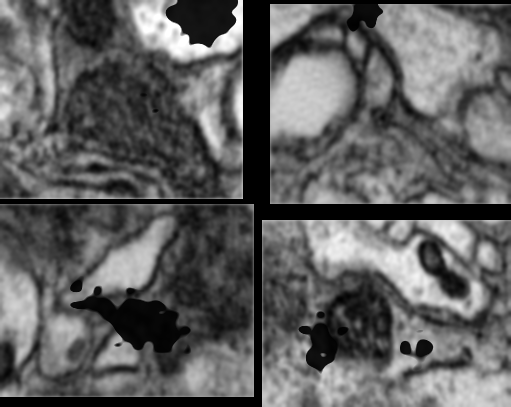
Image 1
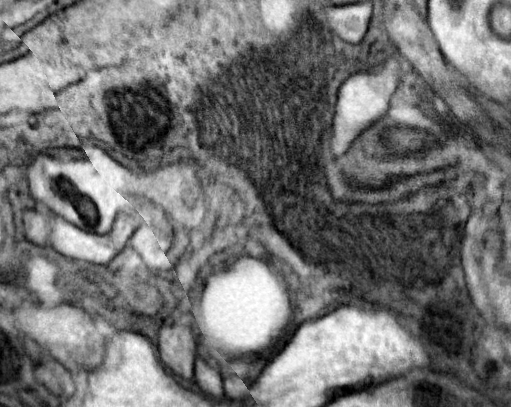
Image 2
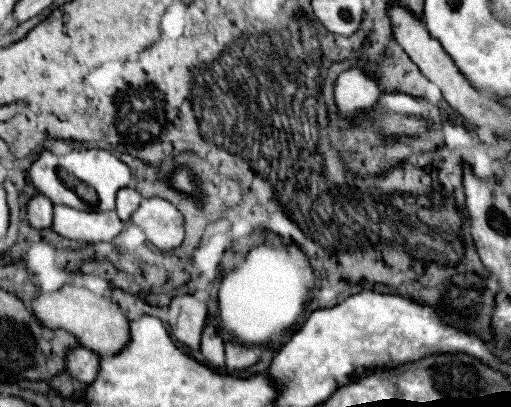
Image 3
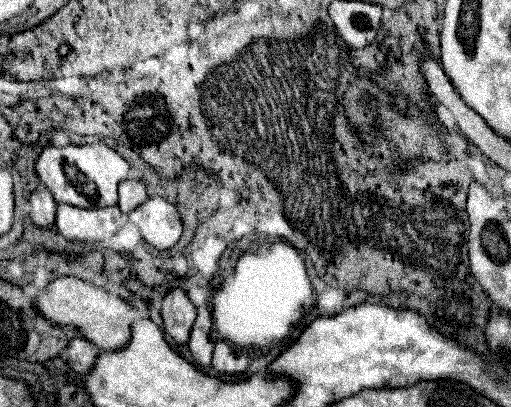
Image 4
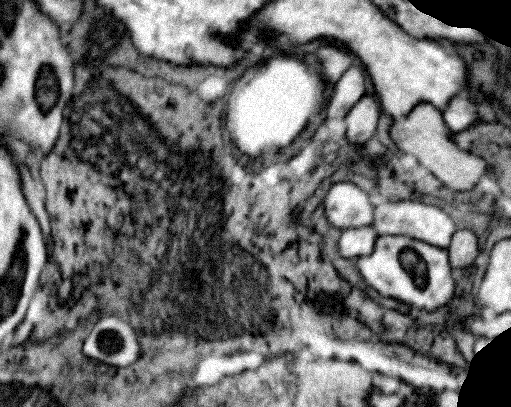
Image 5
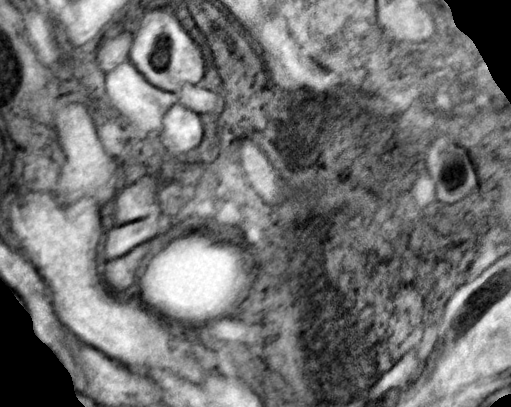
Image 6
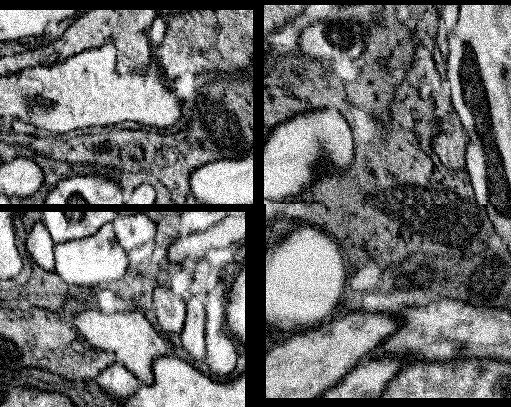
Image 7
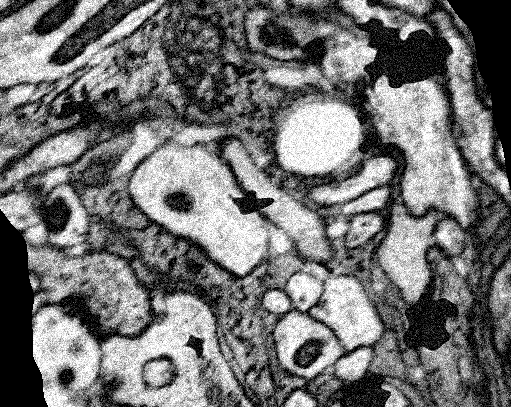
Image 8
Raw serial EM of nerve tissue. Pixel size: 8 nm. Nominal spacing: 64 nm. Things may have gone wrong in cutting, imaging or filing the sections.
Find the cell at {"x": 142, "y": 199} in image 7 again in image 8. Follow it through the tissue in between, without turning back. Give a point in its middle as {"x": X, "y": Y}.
{"x": 275, "y": 300}

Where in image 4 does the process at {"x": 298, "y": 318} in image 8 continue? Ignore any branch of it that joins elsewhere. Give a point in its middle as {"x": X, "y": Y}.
{"x": 80, "y": 175}

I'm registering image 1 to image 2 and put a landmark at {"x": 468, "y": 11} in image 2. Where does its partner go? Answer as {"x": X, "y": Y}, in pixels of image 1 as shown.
{"x": 0, "y": 324}

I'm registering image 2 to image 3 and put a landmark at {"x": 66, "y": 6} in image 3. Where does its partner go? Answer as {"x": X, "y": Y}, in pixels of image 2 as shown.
{"x": 63, "y": 11}

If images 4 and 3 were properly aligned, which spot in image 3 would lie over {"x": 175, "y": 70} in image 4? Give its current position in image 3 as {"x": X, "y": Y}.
{"x": 164, "y": 67}

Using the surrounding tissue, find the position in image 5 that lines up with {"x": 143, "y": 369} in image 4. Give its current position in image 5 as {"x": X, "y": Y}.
{"x": 419, "y": 81}

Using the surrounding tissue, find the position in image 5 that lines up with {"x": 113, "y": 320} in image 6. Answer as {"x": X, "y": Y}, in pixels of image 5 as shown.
{"x": 308, "y": 24}

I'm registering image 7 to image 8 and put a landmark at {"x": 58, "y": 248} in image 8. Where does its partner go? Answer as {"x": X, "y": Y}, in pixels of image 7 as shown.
{"x": 302, "y": 24}

